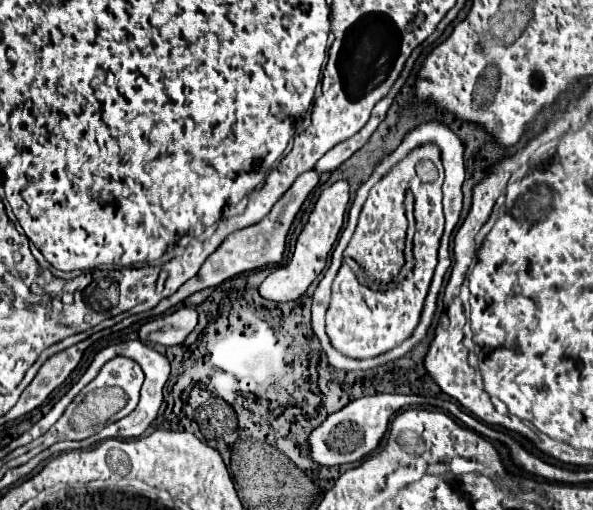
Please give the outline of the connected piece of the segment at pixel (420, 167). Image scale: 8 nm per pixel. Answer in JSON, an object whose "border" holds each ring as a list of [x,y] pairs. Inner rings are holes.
{"border":[[[421,159],[415,163],[415,177],[419,177],[419,181],[423,181],[423,183],[433,183],[439,177],[439,169],[435,167],[433,161]]]}

